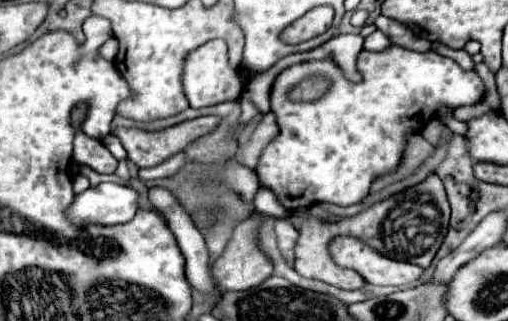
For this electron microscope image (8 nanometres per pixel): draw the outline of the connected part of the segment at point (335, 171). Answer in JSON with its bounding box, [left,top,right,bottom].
[254,45,486,211]

